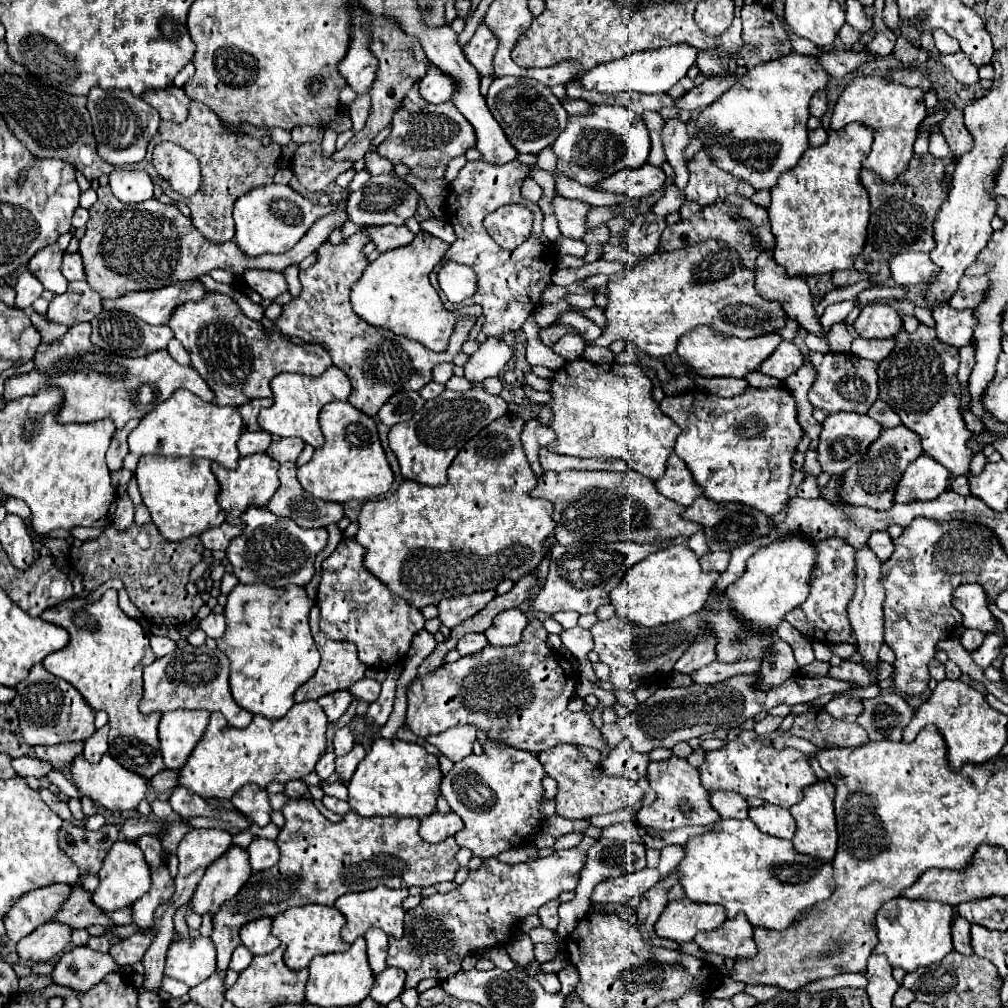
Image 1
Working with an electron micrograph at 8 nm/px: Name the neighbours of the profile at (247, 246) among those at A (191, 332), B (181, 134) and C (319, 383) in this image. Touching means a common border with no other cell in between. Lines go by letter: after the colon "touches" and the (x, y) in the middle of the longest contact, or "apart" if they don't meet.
A: apart
B: touches (240, 197)
C: apart

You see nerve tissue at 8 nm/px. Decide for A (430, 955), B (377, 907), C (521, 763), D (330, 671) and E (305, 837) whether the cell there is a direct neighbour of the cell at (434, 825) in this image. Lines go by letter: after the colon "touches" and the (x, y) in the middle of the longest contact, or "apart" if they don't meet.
A: apart
B: apart
C: touches (461, 821)
D: apart
E: touches (427, 841)

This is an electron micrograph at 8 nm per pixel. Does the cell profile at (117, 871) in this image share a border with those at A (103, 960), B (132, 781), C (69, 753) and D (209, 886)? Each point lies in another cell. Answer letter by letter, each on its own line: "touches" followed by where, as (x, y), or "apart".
A: apart
B: apart
C: apart
D: apart

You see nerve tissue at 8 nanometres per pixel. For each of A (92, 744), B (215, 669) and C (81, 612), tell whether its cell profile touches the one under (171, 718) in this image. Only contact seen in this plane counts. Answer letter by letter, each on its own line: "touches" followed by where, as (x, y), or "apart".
A: apart
B: touches (187, 709)
C: touches (159, 742)

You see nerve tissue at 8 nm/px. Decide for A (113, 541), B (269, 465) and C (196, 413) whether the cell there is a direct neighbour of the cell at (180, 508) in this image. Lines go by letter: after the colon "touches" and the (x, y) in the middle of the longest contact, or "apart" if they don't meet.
A: touches (169, 539)
B: touches (219, 490)
C: touches (176, 457)

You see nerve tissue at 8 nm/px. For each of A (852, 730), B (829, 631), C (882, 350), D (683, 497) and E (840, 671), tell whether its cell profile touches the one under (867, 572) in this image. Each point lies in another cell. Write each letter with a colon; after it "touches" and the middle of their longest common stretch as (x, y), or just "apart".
A: apart
B: touches (852, 597)
C: apart
D: apart
E: touches (867, 672)

